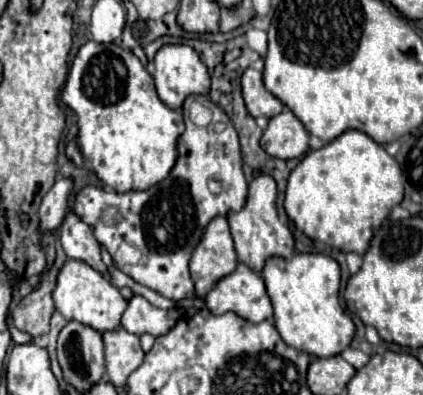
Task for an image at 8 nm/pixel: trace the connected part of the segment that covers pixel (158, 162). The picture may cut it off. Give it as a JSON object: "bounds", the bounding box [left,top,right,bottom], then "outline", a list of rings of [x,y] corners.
{"bounds":[62,40,184,192],"outline":[[[90,40],[74,56],[66,86],[62,90],[62,102],[78,118],[76,142],[80,152],[90,162],[100,182],[108,188],[114,188],[116,192],[144,190],[168,176],[172,164],[176,162],[176,140],[184,132],[182,112],[166,106],[158,98],[154,84],[150,86],[144,82],[144,76],[144,66],[134,54],[130,54],[130,50],[124,50],[116,44],[100,44]]]}

